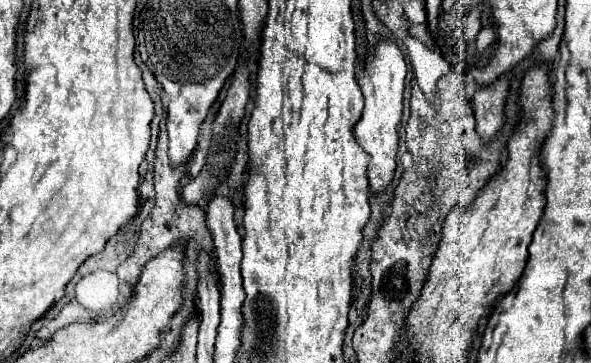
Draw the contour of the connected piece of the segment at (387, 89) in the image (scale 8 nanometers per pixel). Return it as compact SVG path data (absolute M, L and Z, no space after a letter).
M379 42L373 52L369 54L363 74L359 78L359 86L363 90L365 106L363 106L363 116L357 122L357 132L355 136L359 138L361 146L369 152L371 162L369 162L369 186L373 194L381 194L393 180L395 172L395 156L397 156L397 128L401 124L401 114L403 114L403 90L405 90L405 60L403 52L395 42Z

